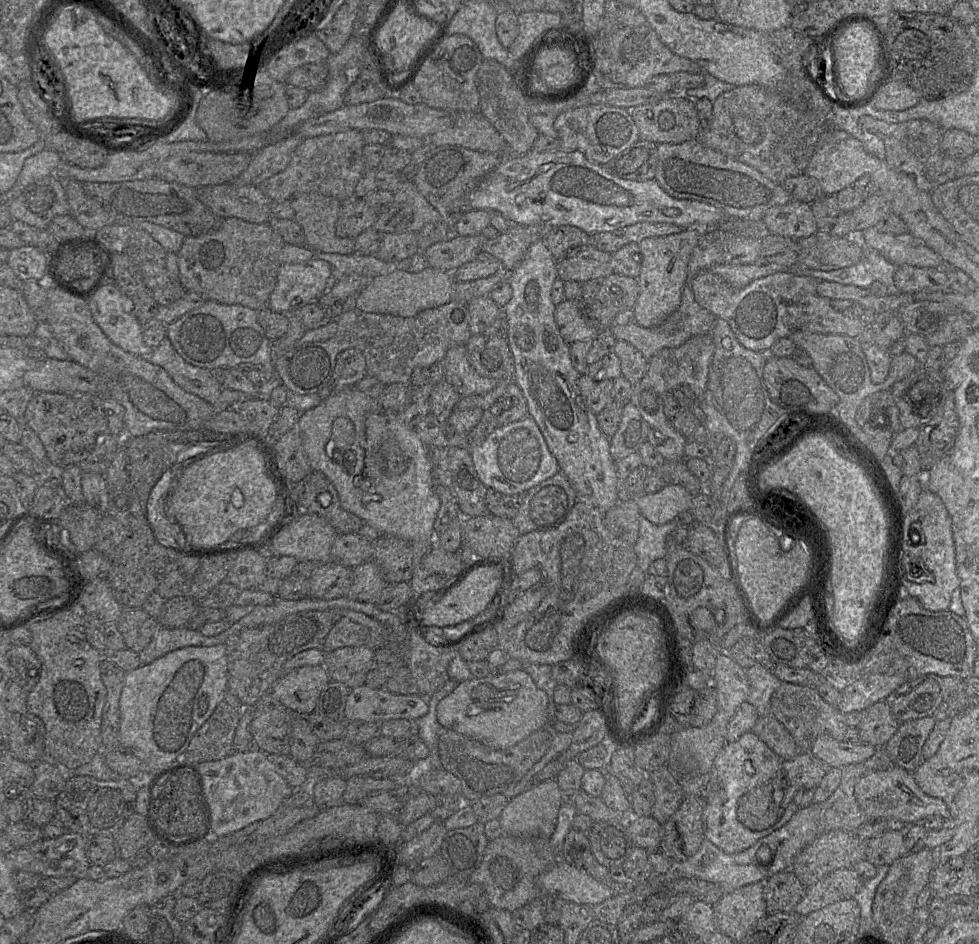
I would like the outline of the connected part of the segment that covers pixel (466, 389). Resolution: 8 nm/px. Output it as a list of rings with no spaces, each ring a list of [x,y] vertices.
[[[466,346],[450,348],[444,357],[445,380],[462,397],[485,394],[491,391],[499,381],[479,375],[468,360]]]

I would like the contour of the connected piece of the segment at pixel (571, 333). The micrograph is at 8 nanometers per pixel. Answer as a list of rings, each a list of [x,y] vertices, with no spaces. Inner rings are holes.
[[[565,299],[556,305],[555,321],[562,338],[569,345],[576,341],[594,340],[599,333],[599,330],[590,326],[583,318],[580,299]]]

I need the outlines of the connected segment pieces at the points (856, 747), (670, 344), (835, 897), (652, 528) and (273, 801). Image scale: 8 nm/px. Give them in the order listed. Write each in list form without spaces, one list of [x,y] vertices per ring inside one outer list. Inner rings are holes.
[[[821,734],[816,737],[809,751],[829,768],[843,768],[867,760],[876,750],[877,747],[867,743],[837,741],[830,735]]]
[[[687,284],[682,290],[680,306],[664,321],[654,327],[642,327],[636,322],[627,325],[611,325],[608,330],[617,340],[623,340],[632,344],[648,360],[664,348],[675,348],[681,346],[692,337],[710,333],[715,316],[701,307],[695,300],[690,286]]]
[[[853,868],[832,871],[813,885],[806,887],[804,897],[793,911],[800,916],[806,916],[832,903],[851,899],[864,881]]]
[[[641,513],[639,519],[639,536],[634,544],[637,556],[637,566],[644,573],[648,573],[649,566],[657,559],[666,555],[666,538],[681,524],[678,516],[665,525],[655,525],[648,521]]]
[[[258,748],[233,751],[226,757],[195,763],[200,773],[205,798],[211,812],[211,836],[221,837],[254,822],[269,818],[293,789],[279,775],[266,753]]]

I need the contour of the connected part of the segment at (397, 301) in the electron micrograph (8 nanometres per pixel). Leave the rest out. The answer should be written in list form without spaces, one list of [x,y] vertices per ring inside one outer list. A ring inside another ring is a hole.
[[[427,265],[419,273],[398,270],[370,280],[369,284],[360,292],[356,302],[356,309],[365,313],[412,317],[424,310],[449,303],[454,282],[455,279],[452,273]]]

